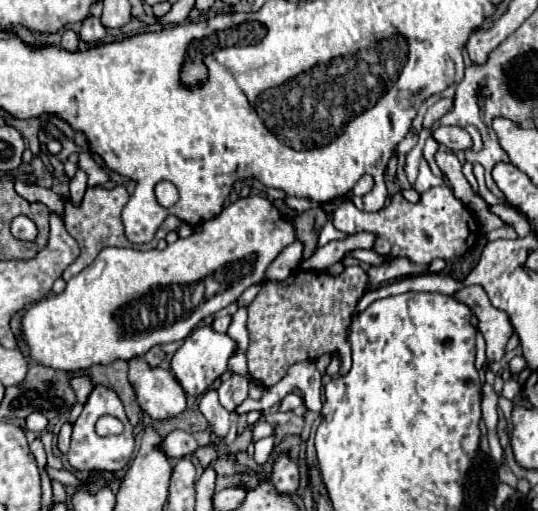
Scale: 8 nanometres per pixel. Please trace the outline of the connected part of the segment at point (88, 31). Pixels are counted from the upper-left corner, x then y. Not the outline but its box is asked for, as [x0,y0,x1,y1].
[80,17,106,43]

